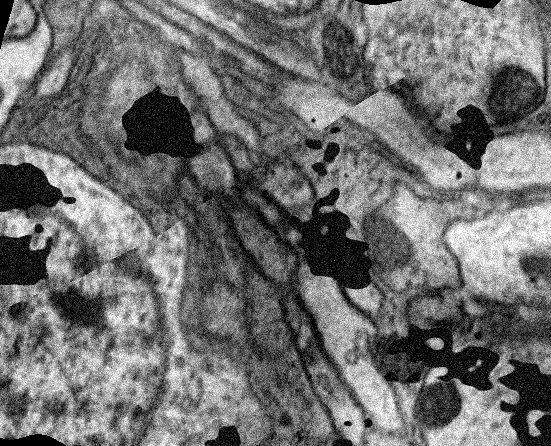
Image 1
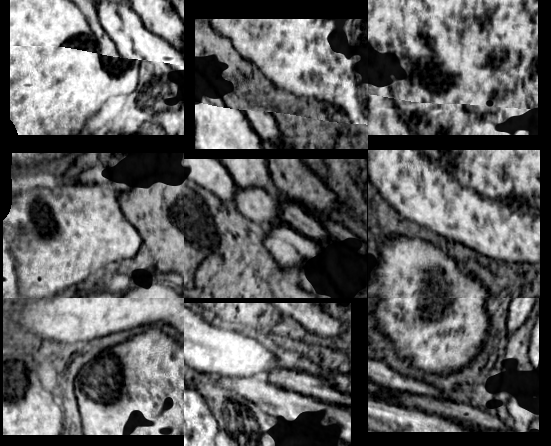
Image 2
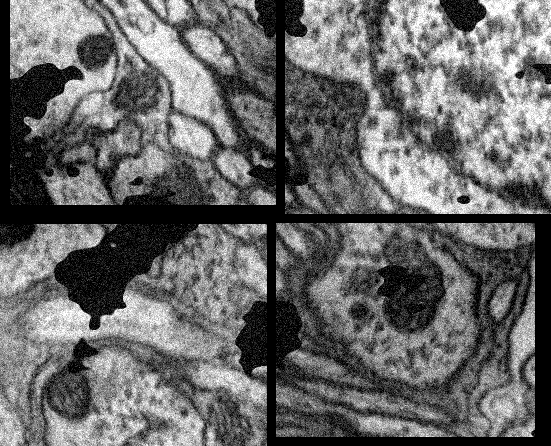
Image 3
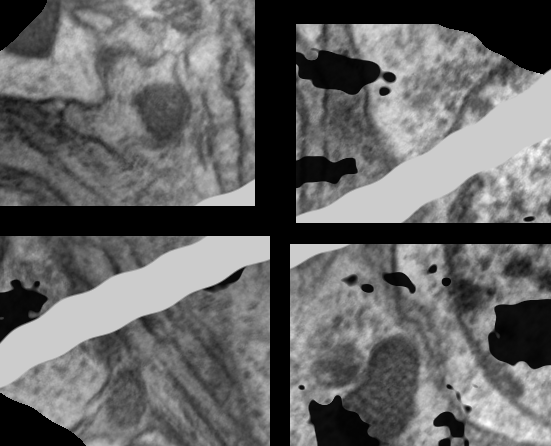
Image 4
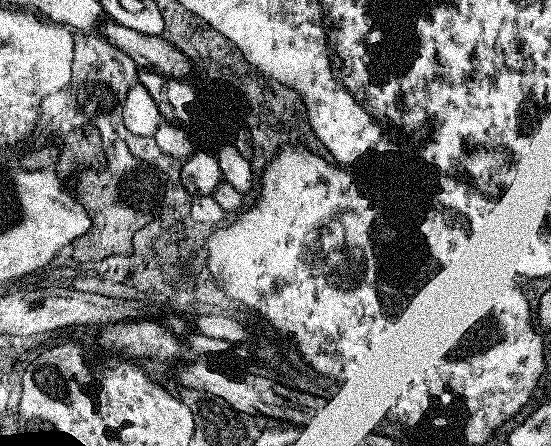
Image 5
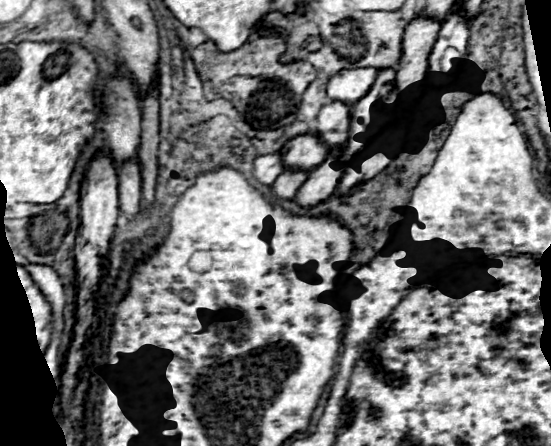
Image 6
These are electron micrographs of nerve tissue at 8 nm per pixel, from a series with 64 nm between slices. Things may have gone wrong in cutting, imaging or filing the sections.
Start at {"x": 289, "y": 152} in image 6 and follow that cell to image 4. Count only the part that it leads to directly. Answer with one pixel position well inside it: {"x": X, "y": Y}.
{"x": 221, "y": 148}

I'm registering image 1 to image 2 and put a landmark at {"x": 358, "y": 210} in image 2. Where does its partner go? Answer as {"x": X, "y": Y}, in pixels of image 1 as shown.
{"x": 222, "y": 224}

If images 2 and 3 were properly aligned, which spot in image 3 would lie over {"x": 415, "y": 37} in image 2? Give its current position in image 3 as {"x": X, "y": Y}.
{"x": 458, "y": 42}

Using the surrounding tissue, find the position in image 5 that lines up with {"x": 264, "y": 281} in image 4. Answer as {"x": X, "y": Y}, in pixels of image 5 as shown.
{"x": 255, "y": 234}

